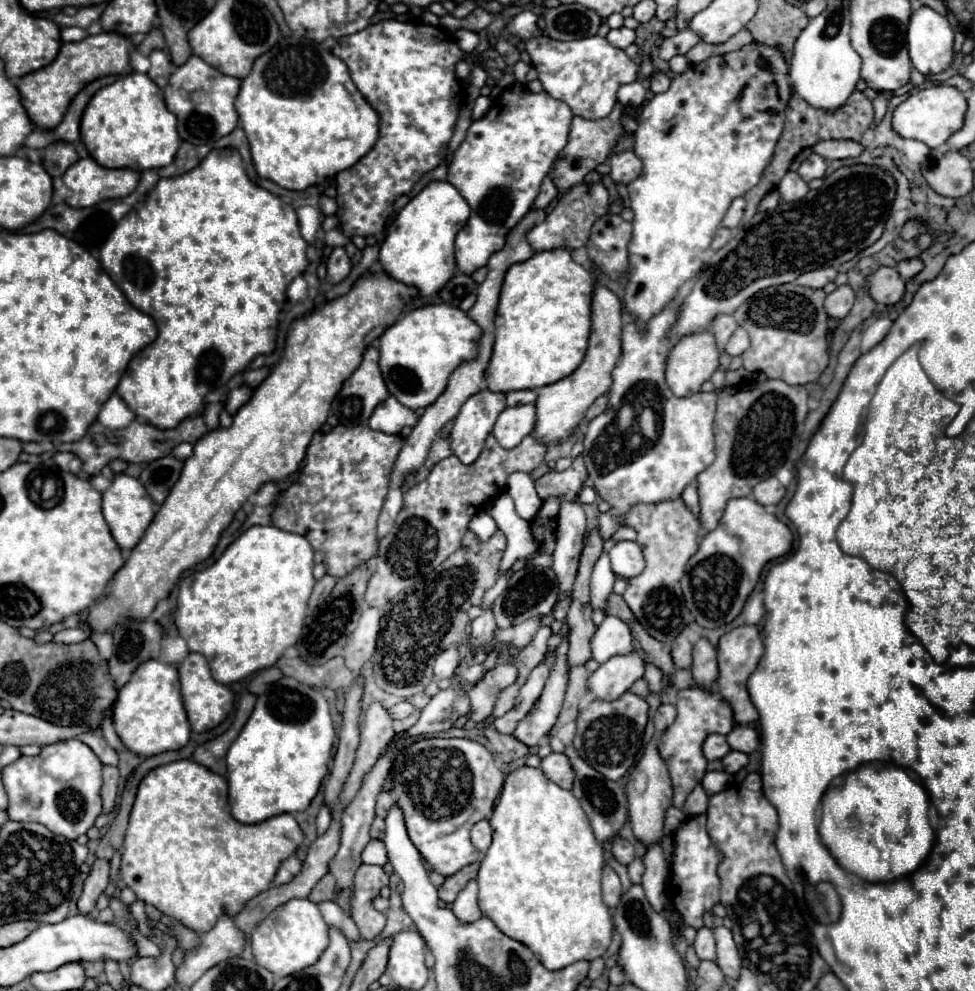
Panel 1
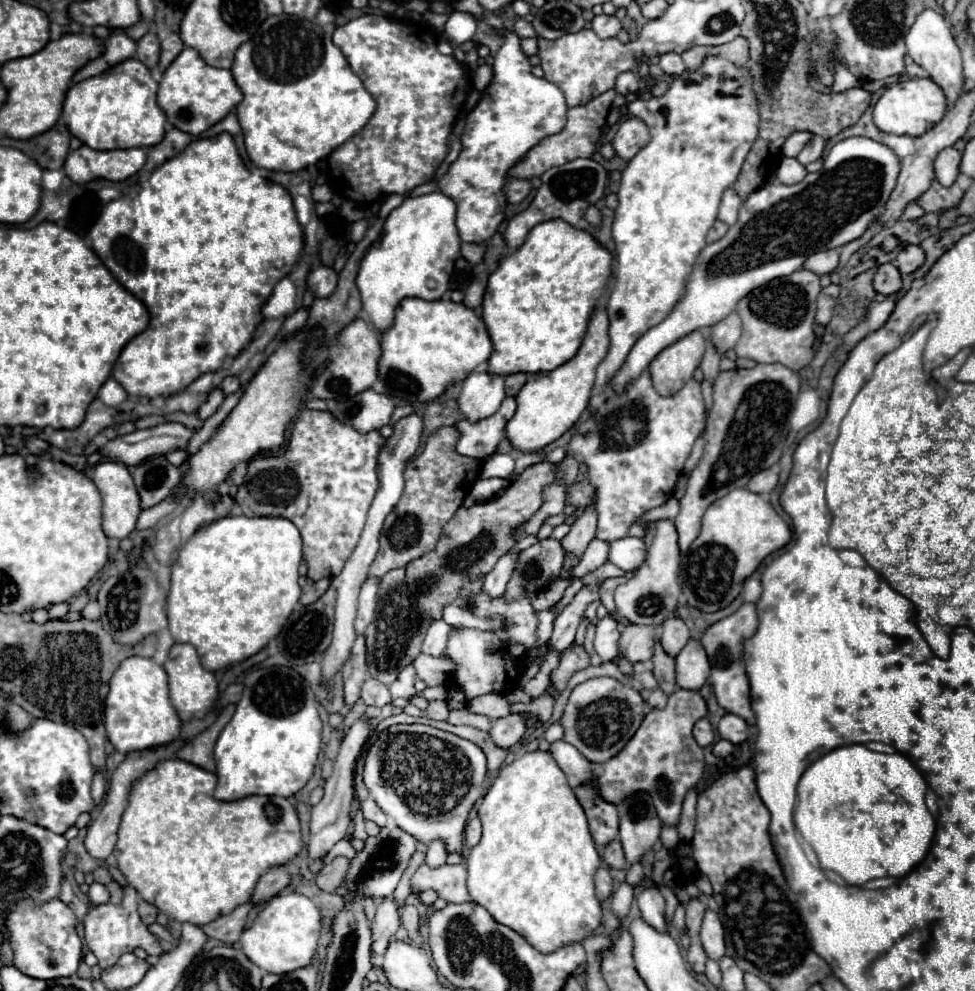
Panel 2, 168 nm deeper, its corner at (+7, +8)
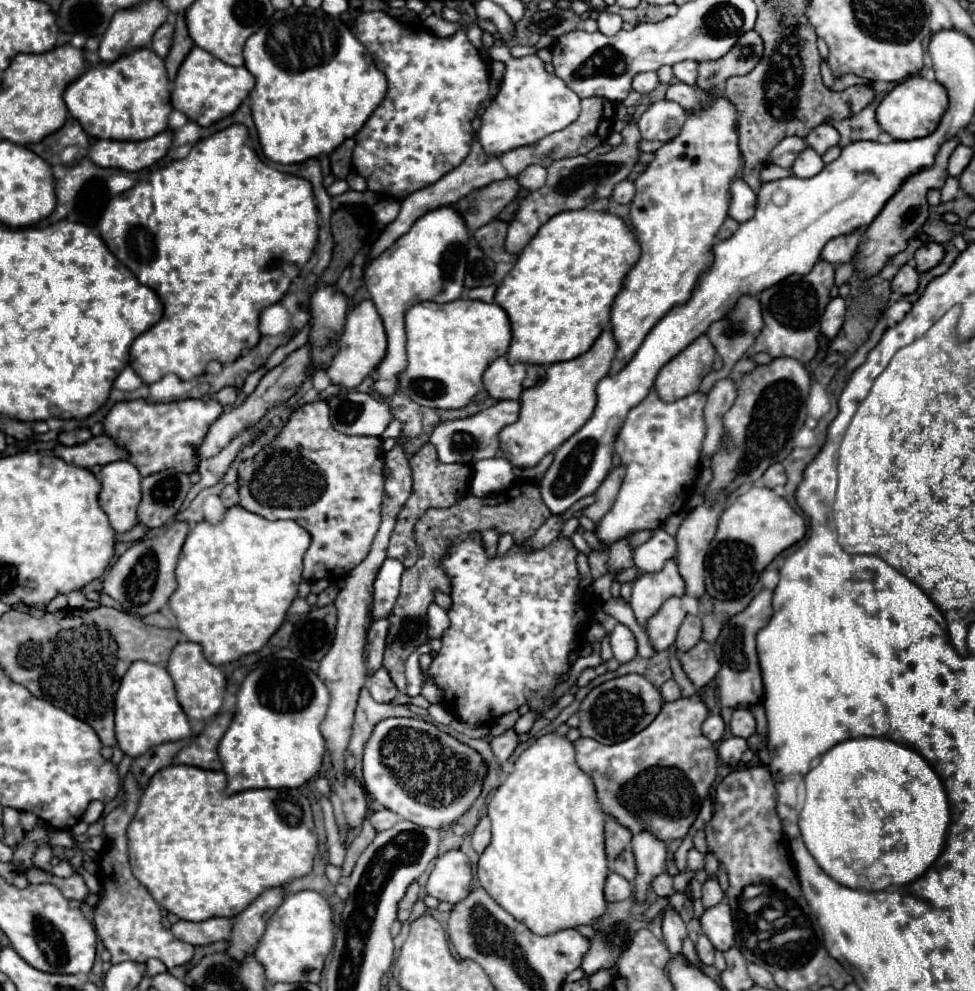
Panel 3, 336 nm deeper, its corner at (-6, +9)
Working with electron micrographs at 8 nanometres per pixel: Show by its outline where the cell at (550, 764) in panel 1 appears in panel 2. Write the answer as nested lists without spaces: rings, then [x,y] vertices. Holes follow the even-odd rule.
[[[679,688],[669,696],[669,702],[663,710],[649,710],[633,740],[629,740],[629,744],[625,744],[625,748],[605,764],[593,764],[591,760],[585,760],[585,756],[581,756],[581,752],[577,752],[577,748],[567,744],[565,740],[553,742],[549,752],[565,772],[571,788],[593,784],[601,792],[601,798],[609,800],[615,806],[637,792],[645,792],[651,796],[661,824],[677,826],[685,794],[695,788],[703,776],[703,748],[695,742],[691,730],[699,718],[705,718],[705,714],[707,704],[701,694]]]

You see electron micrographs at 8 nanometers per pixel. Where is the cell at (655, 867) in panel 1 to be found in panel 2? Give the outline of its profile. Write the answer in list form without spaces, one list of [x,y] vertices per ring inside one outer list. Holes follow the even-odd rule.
[[[655,886],[643,888],[637,896],[637,902],[639,902],[639,910],[641,910],[643,920],[649,926],[653,926],[655,930],[667,932],[669,926],[665,920],[665,900],[663,900],[659,888],[655,888]]]

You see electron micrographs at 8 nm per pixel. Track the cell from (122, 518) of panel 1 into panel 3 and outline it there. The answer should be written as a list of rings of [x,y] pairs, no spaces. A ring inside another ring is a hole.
[[[114,461],[102,467],[100,507],[110,517],[116,533],[128,533],[138,523],[138,503],[142,499],[140,471],[130,461]]]

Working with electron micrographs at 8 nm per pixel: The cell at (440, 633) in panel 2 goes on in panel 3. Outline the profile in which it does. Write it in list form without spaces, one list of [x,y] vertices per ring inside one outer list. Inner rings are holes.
[[[432,603],[428,609],[428,635],[430,635],[430,639],[440,639],[448,627],[450,627],[448,613],[442,607],[438,607],[436,603]]]

